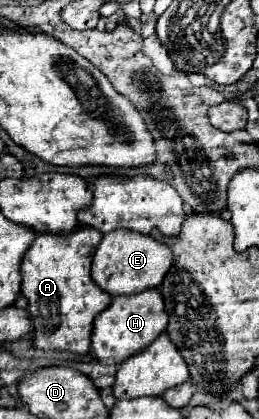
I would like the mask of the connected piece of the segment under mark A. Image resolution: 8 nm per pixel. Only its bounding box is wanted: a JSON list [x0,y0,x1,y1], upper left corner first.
[21,228,113,356]

